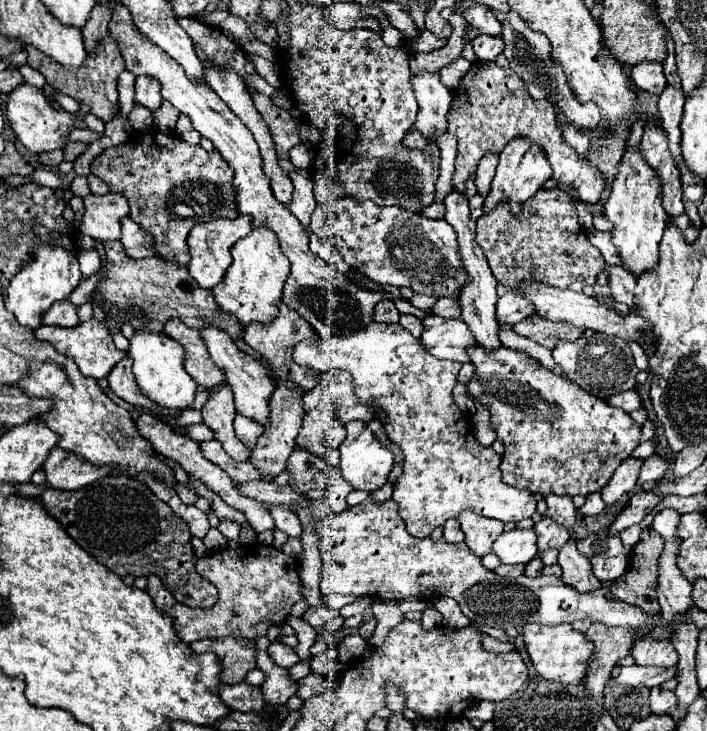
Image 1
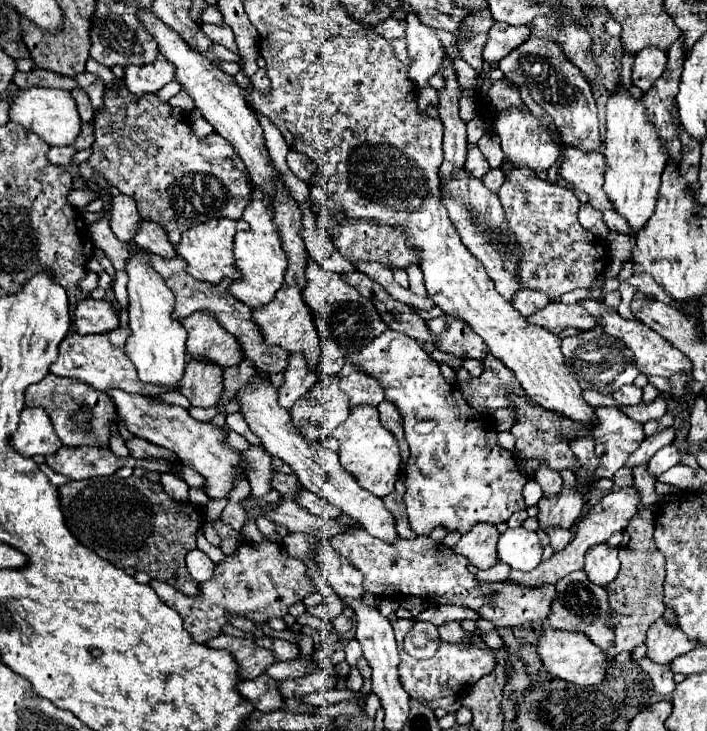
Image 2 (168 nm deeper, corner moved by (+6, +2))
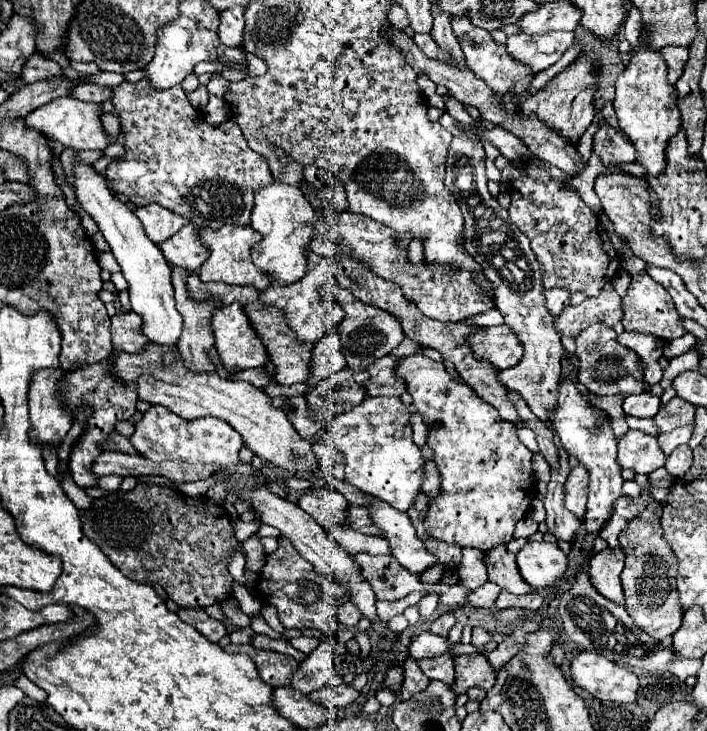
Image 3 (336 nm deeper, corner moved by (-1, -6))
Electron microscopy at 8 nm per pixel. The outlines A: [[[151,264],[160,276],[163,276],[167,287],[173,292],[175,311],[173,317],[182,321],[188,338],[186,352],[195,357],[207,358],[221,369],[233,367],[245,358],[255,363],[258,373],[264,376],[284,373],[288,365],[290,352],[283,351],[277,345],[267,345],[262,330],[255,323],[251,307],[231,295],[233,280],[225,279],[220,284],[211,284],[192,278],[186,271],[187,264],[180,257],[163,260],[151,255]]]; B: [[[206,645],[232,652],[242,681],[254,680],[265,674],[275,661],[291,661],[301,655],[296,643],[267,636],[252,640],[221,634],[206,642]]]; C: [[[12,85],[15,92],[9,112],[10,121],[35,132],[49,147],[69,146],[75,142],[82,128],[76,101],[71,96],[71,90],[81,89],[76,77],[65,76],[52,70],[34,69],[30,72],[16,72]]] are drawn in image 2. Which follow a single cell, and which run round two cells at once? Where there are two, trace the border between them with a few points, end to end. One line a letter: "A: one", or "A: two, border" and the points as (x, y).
A: two, border (182, 321), (195, 310), (209, 310), (236, 337), (245, 357)
B: two, border (254, 640), (259, 646), (270, 650), (276, 660)
C: two, border (15, 90), (41, 86), (70, 91)

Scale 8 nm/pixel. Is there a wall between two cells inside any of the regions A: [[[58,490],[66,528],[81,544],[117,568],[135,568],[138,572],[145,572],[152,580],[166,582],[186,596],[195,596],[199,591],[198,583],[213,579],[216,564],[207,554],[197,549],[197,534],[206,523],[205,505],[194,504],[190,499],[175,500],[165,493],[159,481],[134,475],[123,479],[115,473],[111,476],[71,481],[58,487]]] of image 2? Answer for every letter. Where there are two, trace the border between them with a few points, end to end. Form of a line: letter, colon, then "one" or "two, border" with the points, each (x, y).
A: two, border (196, 549), (192, 549), (185, 556), (185, 565), (186, 570), (197, 583)

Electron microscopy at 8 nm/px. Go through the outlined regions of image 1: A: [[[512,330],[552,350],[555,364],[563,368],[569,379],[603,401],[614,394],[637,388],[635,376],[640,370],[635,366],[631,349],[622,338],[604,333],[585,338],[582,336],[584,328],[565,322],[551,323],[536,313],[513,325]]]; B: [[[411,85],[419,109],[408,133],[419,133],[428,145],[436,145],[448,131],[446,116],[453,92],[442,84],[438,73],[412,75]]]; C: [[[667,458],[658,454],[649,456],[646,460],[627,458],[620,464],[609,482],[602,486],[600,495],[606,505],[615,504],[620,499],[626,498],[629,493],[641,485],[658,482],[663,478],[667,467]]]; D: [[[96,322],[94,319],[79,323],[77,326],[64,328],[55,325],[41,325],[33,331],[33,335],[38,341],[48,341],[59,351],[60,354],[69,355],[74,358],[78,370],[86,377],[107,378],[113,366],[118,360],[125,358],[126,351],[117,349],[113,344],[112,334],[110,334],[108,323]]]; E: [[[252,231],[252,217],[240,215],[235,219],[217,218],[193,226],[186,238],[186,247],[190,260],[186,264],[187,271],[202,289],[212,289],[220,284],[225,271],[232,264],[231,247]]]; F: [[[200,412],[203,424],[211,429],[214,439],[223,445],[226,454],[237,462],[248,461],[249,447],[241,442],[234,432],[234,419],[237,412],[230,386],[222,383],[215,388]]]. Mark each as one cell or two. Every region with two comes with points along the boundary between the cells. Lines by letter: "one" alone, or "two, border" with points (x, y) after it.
A: two, border (582, 336), (573, 341), (561, 341), (553, 350)
B: one
C: two, border (643, 460), (637, 471), (635, 483), (637, 487)
D: one
E: one
F: one

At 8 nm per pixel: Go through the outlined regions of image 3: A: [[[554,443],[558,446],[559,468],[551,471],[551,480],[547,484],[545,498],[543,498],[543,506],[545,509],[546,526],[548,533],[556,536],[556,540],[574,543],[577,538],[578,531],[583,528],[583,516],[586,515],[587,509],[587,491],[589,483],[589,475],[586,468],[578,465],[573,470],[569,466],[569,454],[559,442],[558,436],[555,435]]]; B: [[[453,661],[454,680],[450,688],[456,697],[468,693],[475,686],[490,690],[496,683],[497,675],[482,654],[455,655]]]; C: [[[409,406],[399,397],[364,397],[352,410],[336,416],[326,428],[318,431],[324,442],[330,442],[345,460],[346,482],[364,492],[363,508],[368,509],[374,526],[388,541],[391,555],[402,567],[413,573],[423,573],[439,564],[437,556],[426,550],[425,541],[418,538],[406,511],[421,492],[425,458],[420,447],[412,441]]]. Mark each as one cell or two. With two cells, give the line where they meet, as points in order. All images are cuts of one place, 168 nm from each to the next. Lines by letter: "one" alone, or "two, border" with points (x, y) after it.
A: two, border (571, 470), (566, 476), (562, 487), (562, 502), (566, 508), (582, 521)
B: one
C: two, border (365, 493), (370, 493), (400, 511), (405, 512)

